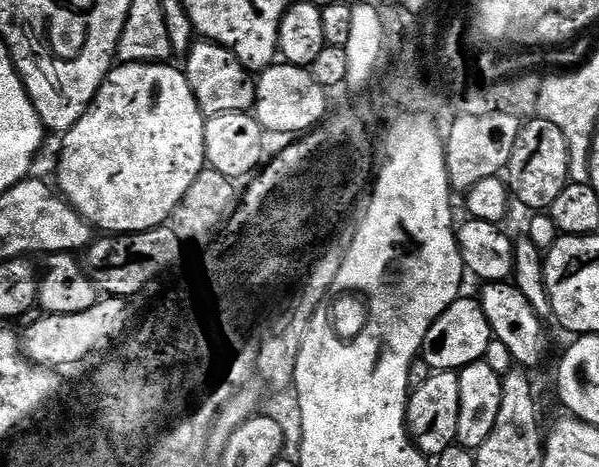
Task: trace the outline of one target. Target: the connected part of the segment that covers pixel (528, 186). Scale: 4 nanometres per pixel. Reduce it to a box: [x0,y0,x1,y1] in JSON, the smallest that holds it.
[505,116,569,212]

